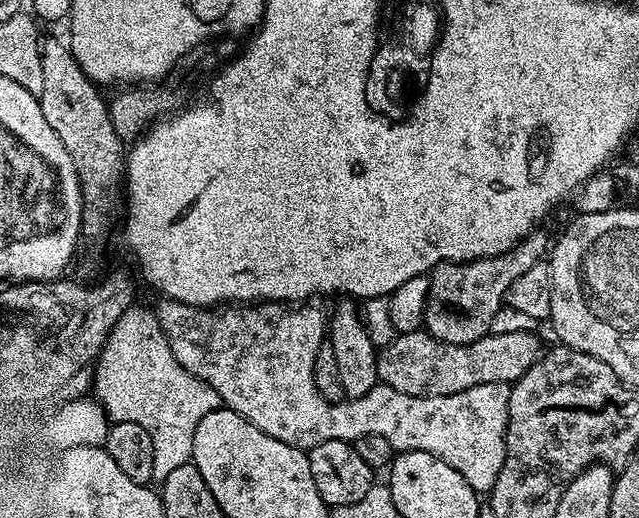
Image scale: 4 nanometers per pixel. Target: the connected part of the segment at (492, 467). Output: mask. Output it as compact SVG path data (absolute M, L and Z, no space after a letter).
M166 300L163 301L163 303L163 306L158 306L156 310L158 320L171 344L172 352L175 353L176 359L179 360L180 364L182 364L192 376L198 377L204 384L208 384L216 390L219 394L221 405L225 407L225 409L234 410L240 416L244 416L256 428L260 428L260 432L264 432L284 444L294 446L297 450L307 452L316 444L324 444L324 440L344 440L345 442L353 444L364 436L384 436L384 440L388 440L388 444L392 444L392 448L396 452L405 452L408 450L432 452L432 456L436 456L440 460L444 460L444 464L456 468L456 472L460 472L460 476L464 476L464 480L468 480L468 484L475 492L489 492L494 489L494 481L500 476L502 465L506 459L506 429L508 428L508 404L510 403L510 386L507 385L507 383L493 382L492 384L480 384L479 386L468 388L464 392L441 394L440 396L432 396L431 398L413 398L402 392L396 392L391 386L379 384L375 386L371 394L363 398L330 402L319 392L318 386L314 382L314 365L316 364L320 340L325 339L328 334L328 318L325 313L322 315L320 307L310 306L314 304L302 304L297 308L259 308L254 304L246 304L241 308L222 308L215 312L210 308L186 306L183 302Z

